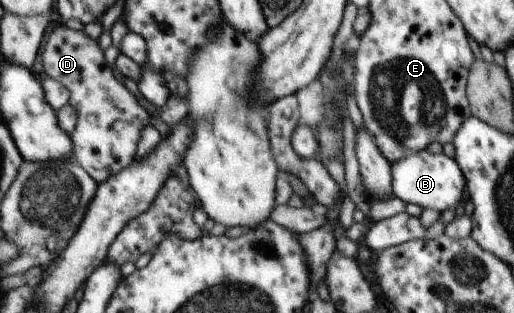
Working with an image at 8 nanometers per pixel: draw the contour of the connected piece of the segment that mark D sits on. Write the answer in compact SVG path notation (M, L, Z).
M66 25L58 26L49 35L43 50L43 64L45 64L45 72L48 76L44 82L44 89L49 104L58 111L69 104L78 110L78 123L71 136L79 164L85 167L97 183L109 181L137 160L141 136L152 121L149 112L137 102L137 98L116 77L114 70L108 65L103 50L99 48L97 40L89 38L83 30L72 30Z

